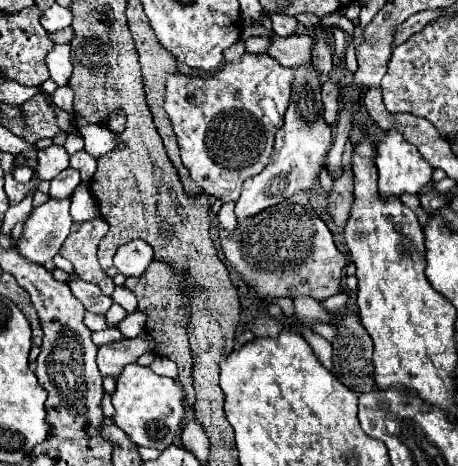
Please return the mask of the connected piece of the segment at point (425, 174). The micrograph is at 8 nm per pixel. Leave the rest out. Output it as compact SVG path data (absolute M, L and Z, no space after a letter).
M395 130L387 132L383 142L379 144L375 166L379 170L379 194L383 196L383 200L399 198L401 194L419 194L421 188L431 182L433 174L433 168L419 156L419 150Z

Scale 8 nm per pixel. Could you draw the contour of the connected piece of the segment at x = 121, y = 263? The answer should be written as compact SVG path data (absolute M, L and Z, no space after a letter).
M133 240L123 244L113 258L115 268L125 276L141 276L143 270L153 260L153 248L143 240Z

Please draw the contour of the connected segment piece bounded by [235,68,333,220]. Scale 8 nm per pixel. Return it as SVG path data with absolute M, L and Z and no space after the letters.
M313 68L295 70L295 90L291 94L291 104L285 114L285 124L275 136L275 148L269 164L257 176L243 182L239 200L235 202L237 220L259 214L261 210L283 202L299 190L313 190L319 186L319 172L327 170L327 152L331 148L333 134L331 126L323 118L321 102L321 80Z

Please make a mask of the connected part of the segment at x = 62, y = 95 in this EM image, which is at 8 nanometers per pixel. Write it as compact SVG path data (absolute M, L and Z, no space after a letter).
M68 85L58 87L56 91L53 93L52 99L54 104L56 104L59 108L65 110L69 114L72 114L74 110L74 92Z

